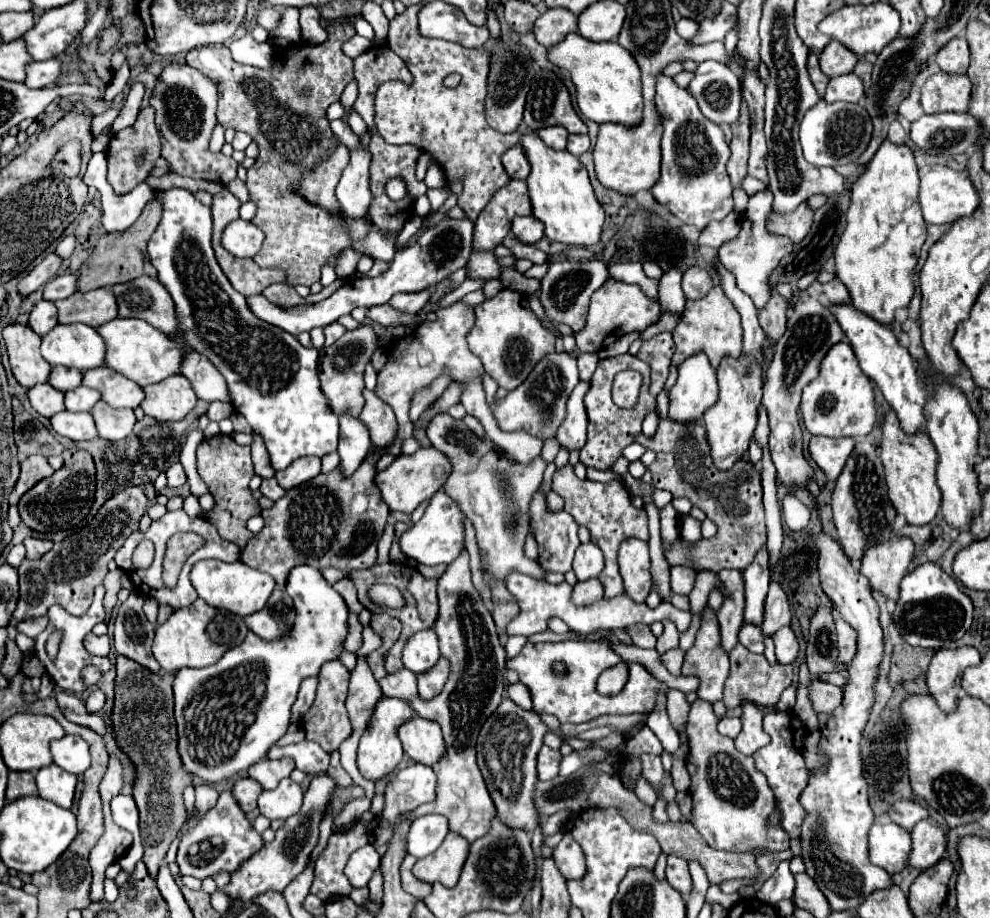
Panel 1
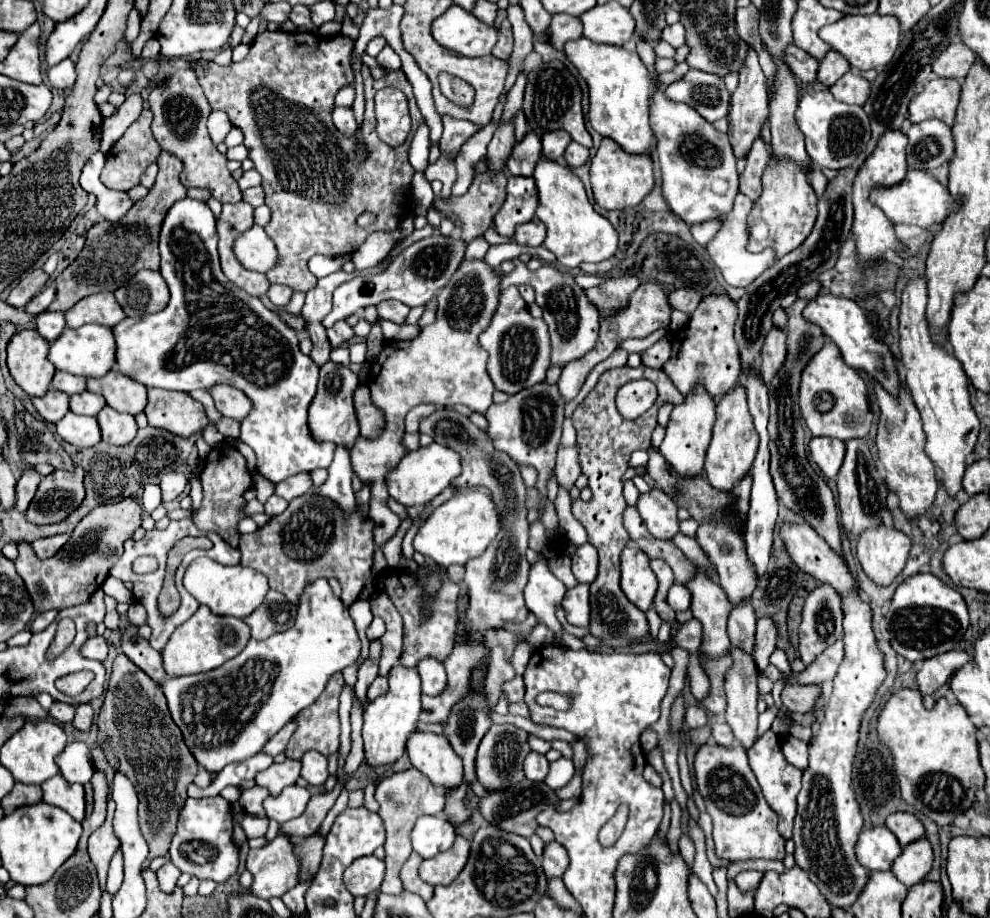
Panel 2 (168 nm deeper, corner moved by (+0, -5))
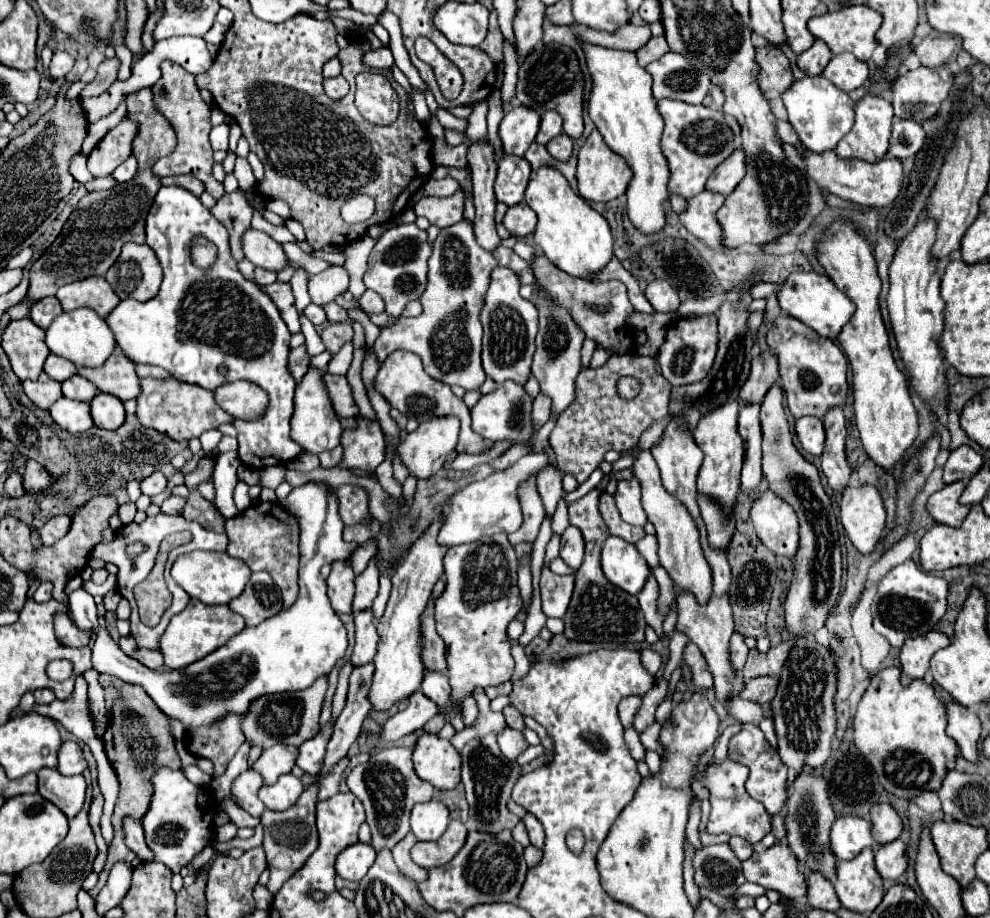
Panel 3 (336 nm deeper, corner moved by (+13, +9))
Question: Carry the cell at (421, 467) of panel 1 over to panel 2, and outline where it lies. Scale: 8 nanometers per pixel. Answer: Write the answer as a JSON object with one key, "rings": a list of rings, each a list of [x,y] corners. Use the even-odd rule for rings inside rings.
{"rings":[[[432,443],[428,447],[420,447],[400,459],[394,471],[386,477],[388,493],[394,501],[402,503],[404,507],[424,507],[430,503],[442,489],[446,489],[456,477],[460,475],[460,457],[456,451]]]}

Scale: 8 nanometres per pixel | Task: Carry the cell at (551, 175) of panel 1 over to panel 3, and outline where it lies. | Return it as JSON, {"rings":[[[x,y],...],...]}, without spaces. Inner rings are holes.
{"rings":[[[551,167],[535,171],[525,191],[525,201],[539,217],[533,237],[537,247],[561,271],[573,277],[591,279],[613,259],[613,235],[607,219],[593,211],[583,197],[575,195],[559,171]]]}

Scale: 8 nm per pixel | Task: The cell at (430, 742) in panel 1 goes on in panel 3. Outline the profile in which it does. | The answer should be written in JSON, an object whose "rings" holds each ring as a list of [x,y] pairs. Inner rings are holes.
{"rings":[[[423,735],[413,751],[415,771],[439,791],[451,791],[461,783],[461,755],[447,739]]]}

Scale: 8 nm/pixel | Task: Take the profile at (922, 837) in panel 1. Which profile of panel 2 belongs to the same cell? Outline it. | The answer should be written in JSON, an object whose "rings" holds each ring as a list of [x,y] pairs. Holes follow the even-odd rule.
{"rings":[[[926,837],[916,839],[914,843],[908,843],[902,851],[902,855],[894,861],[892,873],[902,881],[906,887],[912,887],[920,883],[932,869],[934,863],[934,851]]]}

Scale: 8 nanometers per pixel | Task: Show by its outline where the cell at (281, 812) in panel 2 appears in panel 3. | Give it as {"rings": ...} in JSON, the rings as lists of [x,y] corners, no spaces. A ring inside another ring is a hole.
{"rings":[[[289,773],[289,775],[281,775],[279,781],[273,785],[263,785],[259,791],[259,797],[267,809],[285,811],[297,803],[301,793],[303,793],[301,779],[297,779]]]}

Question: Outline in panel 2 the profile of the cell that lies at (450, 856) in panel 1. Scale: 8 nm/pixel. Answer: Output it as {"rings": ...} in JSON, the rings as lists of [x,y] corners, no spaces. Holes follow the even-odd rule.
{"rings":[[[458,835],[450,851],[438,853],[436,857],[422,861],[418,869],[420,879],[426,881],[428,885],[450,885],[466,865],[468,853],[470,853],[470,841]]]}

